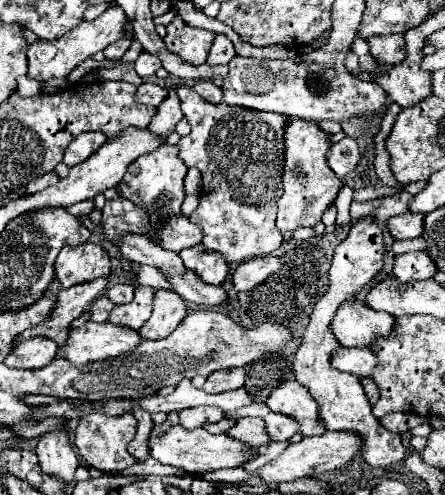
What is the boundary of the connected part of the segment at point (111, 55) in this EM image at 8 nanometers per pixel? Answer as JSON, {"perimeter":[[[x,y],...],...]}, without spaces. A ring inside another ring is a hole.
{"perimeter":[[[122,39],[122,41],[116,41],[116,43],[112,43],[112,45],[108,45],[106,49],[104,49],[104,55],[106,55],[106,59],[108,61],[118,61],[124,53],[126,53],[126,49],[130,47],[130,39]]]}

